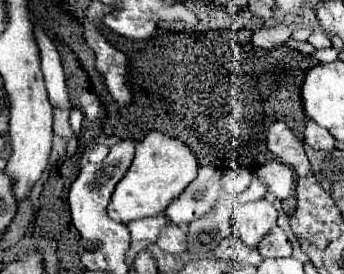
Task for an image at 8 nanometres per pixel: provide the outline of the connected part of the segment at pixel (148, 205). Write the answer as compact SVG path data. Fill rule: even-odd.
M148 132L144 140L136 142L136 156L126 170L124 178L116 184L116 190L108 204L108 214L112 220L128 224L138 218L158 216L166 210L170 200L178 198L184 188L196 178L198 164L194 154L176 138L162 132Z

